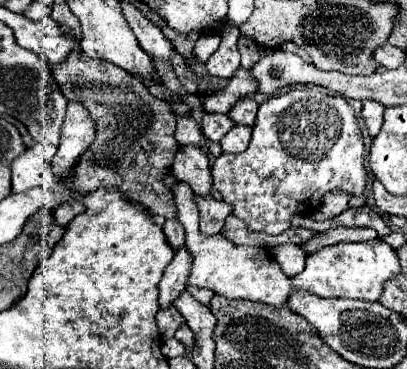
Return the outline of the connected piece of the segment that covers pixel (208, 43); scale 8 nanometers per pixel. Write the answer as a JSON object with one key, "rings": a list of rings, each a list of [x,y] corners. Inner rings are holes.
{"rings":[[[205,34],[195,44],[195,58],[199,62],[205,62],[217,48],[219,48],[219,34]]]}

